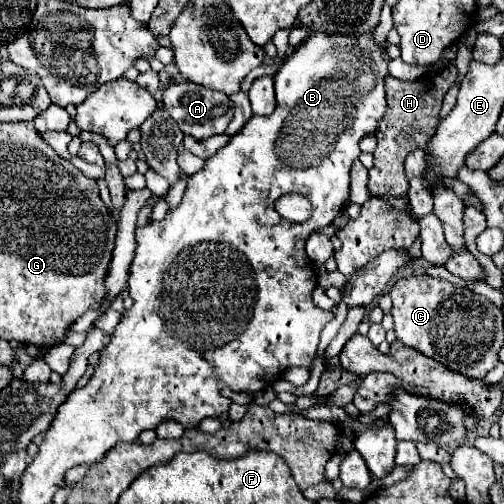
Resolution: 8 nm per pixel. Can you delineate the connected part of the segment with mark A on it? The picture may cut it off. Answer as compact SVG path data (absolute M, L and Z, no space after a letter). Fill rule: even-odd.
M188 82L170 84L164 90L162 102L164 102L164 110L180 124L182 132L196 136L196 140L204 140L204 138L210 138L214 134L224 134L224 130L228 128L228 124L234 116L234 104L224 92L200 88L198 84L188 84Z

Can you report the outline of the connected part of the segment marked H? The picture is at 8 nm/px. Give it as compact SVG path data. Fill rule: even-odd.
M446 66L444 74L430 74L430 78L420 78L414 82L404 82L398 78L386 78L386 100L388 110L380 128L376 132L378 146L374 150L374 168L368 170L368 190L372 196L392 196L408 200L408 178L404 174L404 160L416 148L426 148L438 128L438 112L442 106L442 98L452 84L458 80L456 66Z

